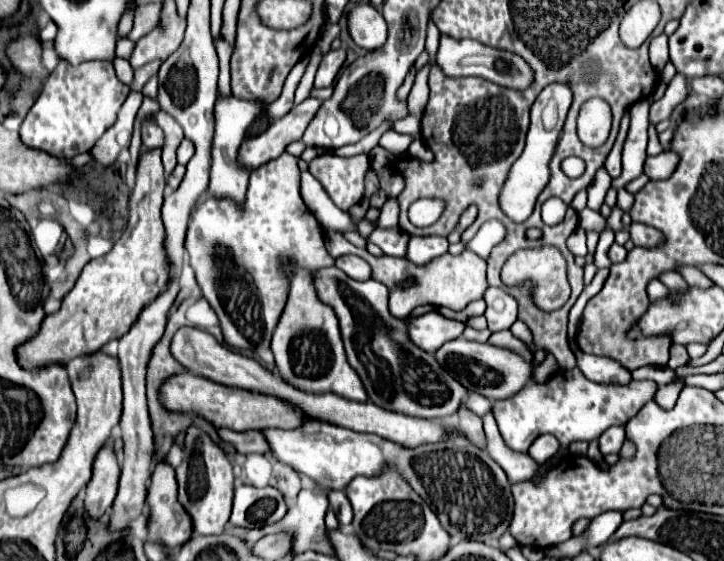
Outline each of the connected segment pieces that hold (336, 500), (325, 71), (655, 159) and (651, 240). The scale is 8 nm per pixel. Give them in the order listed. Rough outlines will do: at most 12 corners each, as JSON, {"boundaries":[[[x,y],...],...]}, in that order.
{"boundaries":[[[345,490],[327,494],[339,524],[351,524],[353,508]],[[345,48],[329,50],[317,70],[315,88],[333,84],[345,62]],[[673,152],[649,156],[649,180],[665,180],[675,172],[679,158]],[[638,222],[631,223],[631,240],[641,248],[657,248],[663,234]]]}

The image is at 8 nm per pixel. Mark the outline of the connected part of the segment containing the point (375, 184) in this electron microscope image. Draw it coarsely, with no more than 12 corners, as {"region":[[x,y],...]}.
{"region":[[371,168],[365,179],[365,196],[379,189],[376,171]]}

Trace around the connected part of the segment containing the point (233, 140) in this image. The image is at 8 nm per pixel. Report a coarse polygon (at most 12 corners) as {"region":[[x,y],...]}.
{"region":[[217,96],[209,194],[245,202],[237,150],[261,104]]}

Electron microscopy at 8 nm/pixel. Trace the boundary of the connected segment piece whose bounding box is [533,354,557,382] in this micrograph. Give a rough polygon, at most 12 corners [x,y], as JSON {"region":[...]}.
{"region":[[553,356],[545,358],[535,368],[535,382],[545,382],[555,370],[557,362]]}

